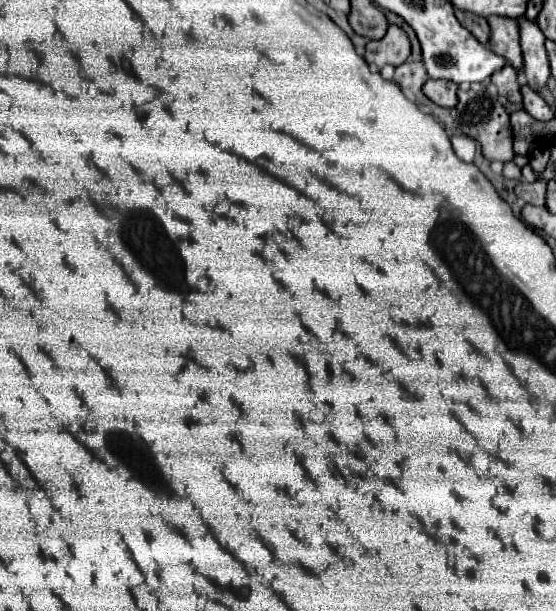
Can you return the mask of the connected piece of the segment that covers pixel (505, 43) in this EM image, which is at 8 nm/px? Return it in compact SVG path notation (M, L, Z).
M489 16L487 18L491 26L491 38L489 38L489 48L505 56L515 70L521 70L523 58L521 58L521 48L519 48L519 24L517 20L507 20L507 16Z

